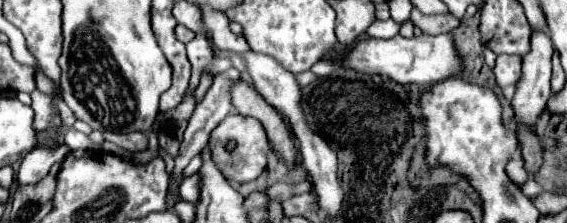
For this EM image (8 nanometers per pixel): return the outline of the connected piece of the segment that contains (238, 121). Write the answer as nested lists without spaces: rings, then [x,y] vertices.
[[[227,116],[213,132],[211,132],[211,152],[213,152],[213,160],[219,166],[219,170],[223,172],[223,176],[231,182],[249,182],[259,178],[265,168],[267,168],[267,154],[271,150],[267,132],[263,130],[263,124],[255,118],[249,116]]]

